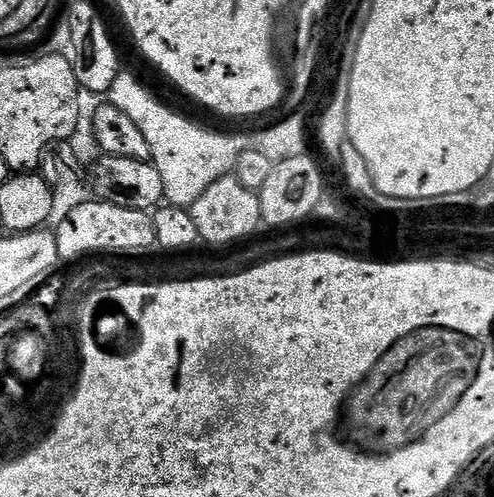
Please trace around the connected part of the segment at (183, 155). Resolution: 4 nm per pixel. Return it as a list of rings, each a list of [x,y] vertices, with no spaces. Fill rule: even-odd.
[[[121,70],[108,90],[107,100],[125,112],[145,136],[151,153],[151,163],[161,172],[164,199],[172,206],[190,208],[209,184],[228,177],[234,171],[249,142],[235,134],[218,134],[190,122],[183,114],[161,104],[131,73]]]

